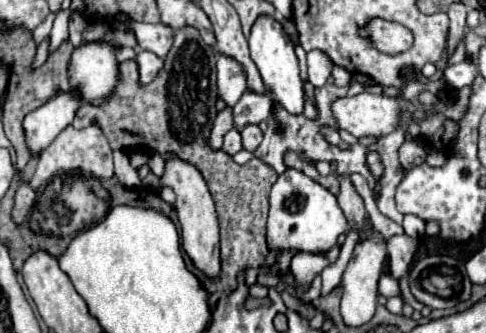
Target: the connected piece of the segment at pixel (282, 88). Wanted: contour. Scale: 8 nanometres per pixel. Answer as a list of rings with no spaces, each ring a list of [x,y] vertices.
[[[259,17],[251,29],[249,37],[249,49],[251,49],[251,59],[255,61],[261,79],[265,87],[271,91],[273,99],[291,115],[301,115],[305,107],[305,93],[303,93],[303,83],[301,83],[301,71],[299,63],[293,51],[293,21],[289,21],[285,27],[279,25],[273,17]]]

